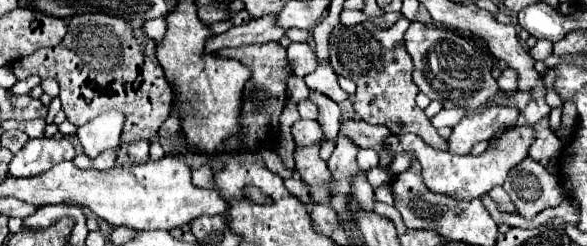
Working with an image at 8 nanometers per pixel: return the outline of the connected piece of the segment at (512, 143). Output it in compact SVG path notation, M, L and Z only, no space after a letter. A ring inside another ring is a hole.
M531 126L509 128L497 140L495 150L485 150L481 156L473 156L473 154L459 156L459 154L445 152L445 150L435 150L429 144L425 144L419 136L413 136L413 134L399 134L399 136L391 134L387 144L393 150L393 154L403 152L403 150L415 152L415 156L423 168L423 180L431 192L441 192L441 194L449 194L453 198L473 200L473 198L487 194L493 186L497 186L497 184L501 186L505 182L509 170L513 166L517 166L527 156L527 148L529 148L531 140L533 140L533 128Z

